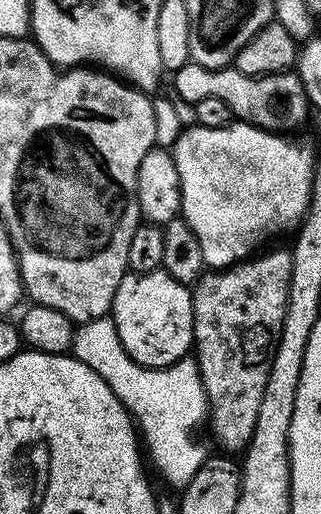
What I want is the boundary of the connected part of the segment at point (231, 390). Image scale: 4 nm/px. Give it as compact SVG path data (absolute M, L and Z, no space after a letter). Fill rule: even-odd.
M265 249L263 252L257 253L251 258L245 258L242 262L237 262L234 266L229 266L226 270L212 270L200 275L196 285L191 287L192 307L194 308L194 332L192 340L194 343L194 361L200 370L200 379L204 385L204 391L208 397L208 413L210 415L210 426L212 422L212 430L216 433L216 438L225 446L225 451L237 452L243 451L248 445L248 441L252 438L254 432L254 424L258 420L258 407L262 405L262 392L266 392L266 380L270 376L270 364L274 360L274 352L276 345L280 339L282 332L282 320L286 316L286 300L290 292L290 264L292 263L291 249L272 250Z

